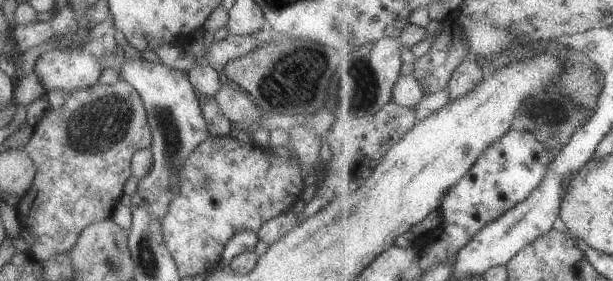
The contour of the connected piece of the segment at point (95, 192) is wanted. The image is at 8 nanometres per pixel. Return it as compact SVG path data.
M120 79L109 85L97 82L88 88L72 90L64 95L63 101L60 108L49 108L40 117L23 147L28 158L34 162L36 172L31 187L16 204L17 218L34 236L29 253L42 262L70 250L85 226L111 218L114 205L123 194L122 186L131 175L132 154L142 148L149 149L151 145L143 102L126 81Z

